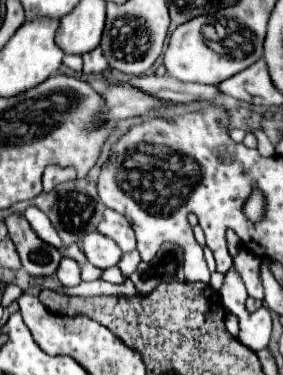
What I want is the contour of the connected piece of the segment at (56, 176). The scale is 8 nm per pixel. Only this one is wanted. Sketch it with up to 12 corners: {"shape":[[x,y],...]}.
{"shape":[[48,167],[42,177],[44,193],[52,191],[58,183],[76,179],[72,167]]}

